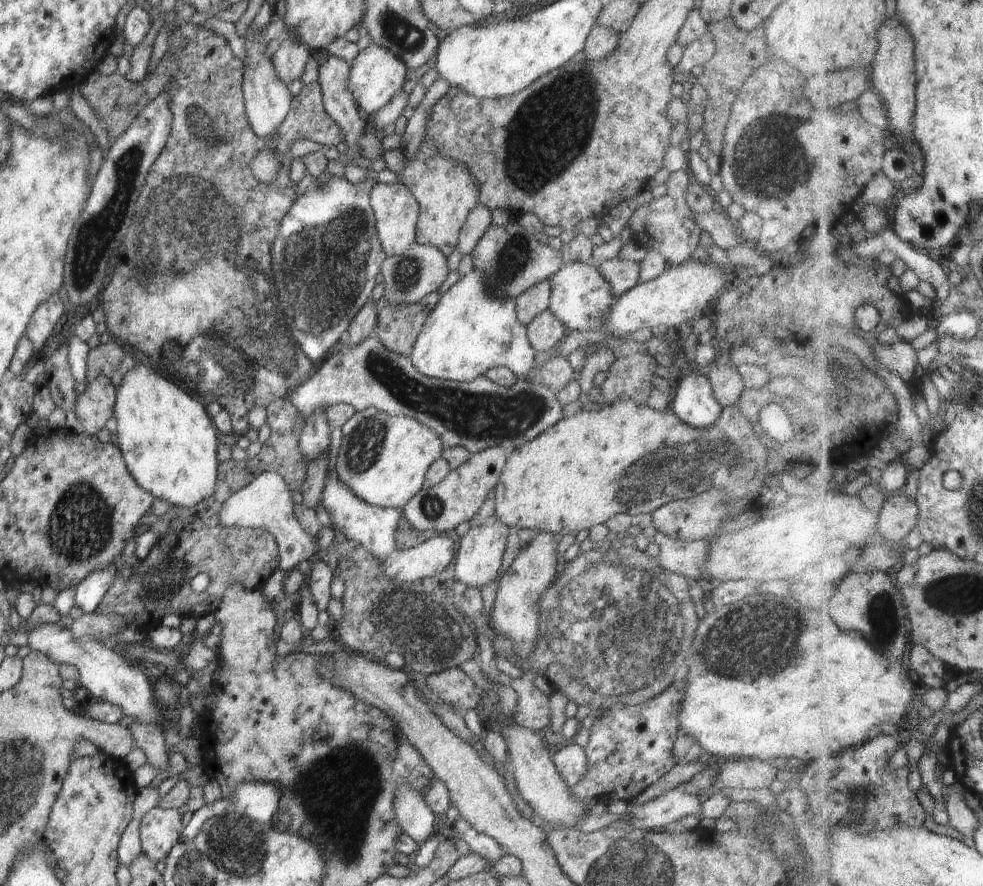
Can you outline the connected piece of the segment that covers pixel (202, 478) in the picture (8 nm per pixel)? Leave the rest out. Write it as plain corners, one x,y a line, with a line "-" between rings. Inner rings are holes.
146,364
132,366
115,390
118,448
138,486
182,510
210,498
218,482
220,442
207,409

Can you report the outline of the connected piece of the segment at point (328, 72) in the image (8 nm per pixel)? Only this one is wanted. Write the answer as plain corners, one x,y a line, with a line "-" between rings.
329,54
328,59
325,62
321,62
319,72
320,77
318,82
322,88
324,109
331,117
332,122
336,122
336,124
340,126
341,132
344,132
343,141
348,145
346,156
350,159
347,162
356,166
355,158
362,156
360,150
358,150
358,144
360,144
358,138
364,134
366,118
364,117
364,114
358,110
354,100
352,100
352,96
350,96
350,92
348,92
348,63
339,56

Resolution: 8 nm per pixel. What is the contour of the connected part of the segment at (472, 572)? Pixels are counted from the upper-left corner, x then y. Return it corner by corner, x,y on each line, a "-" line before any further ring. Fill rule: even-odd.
493,492
484,500
484,506
476,512
476,516
470,520
470,530
461,537
458,559
454,566
455,580
465,584
468,588
477,588
497,580
499,570
502,568
502,560
507,550
509,528
496,516

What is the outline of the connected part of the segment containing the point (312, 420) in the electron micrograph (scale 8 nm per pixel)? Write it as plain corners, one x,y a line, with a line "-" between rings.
327,408
316,410
316,414
308,418
299,438
298,450
306,458
307,464
318,454
323,454
324,450
329,450
331,445
332,430
326,420
326,410

